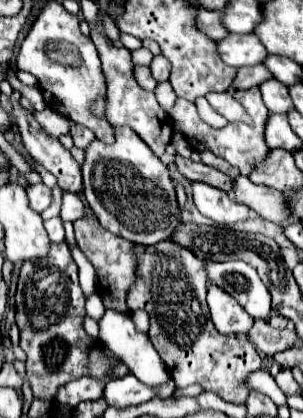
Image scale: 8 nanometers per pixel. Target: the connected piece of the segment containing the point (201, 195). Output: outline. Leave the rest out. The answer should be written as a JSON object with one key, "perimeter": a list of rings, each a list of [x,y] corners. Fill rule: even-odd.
{"perimeter":[[[193,182],[193,200],[199,212],[217,224],[235,224],[249,218],[251,210],[229,198],[227,192]]]}

